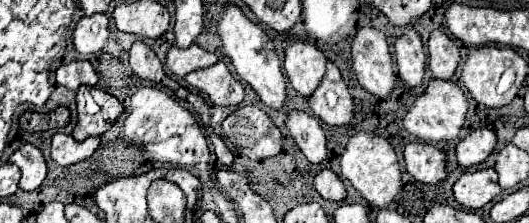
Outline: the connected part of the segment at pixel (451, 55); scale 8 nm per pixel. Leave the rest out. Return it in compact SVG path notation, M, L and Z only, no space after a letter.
M433 29L427 41L427 53L431 75L437 79L451 79L461 59L461 49L457 55L457 43L447 33Z

